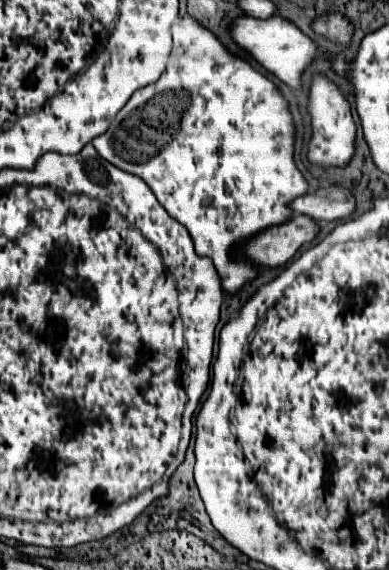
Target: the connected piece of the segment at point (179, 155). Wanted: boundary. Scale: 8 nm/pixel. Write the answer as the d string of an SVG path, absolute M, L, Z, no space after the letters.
M178 17L178 19L174 21L174 25L172 25L172 39L174 39L174 49L172 49L172 55L170 55L168 65L166 65L164 73L160 75L160 79L158 79L156 83L146 85L146 87L142 87L140 91L136 91L136 93L130 97L130 101L128 101L128 103L118 111L118 115L112 119L108 131L102 133L100 137L96 137L96 139L92 141L92 145L96 147L96 151L98 151L98 155L100 155L102 159L106 159L108 163L120 167L122 171L128 171L128 173L132 173L132 175L142 177L142 179L150 185L150 189L152 189L154 195L158 197L160 205L162 205L178 223L182 223L182 225L188 229L188 233L192 235L196 253L208 255L208 257L214 261L216 271L218 271L218 275L222 277L224 289L228 289L228 291L234 293L234 291L238 291L246 281L254 279L256 273L258 273L258 269L256 269L254 265L246 263L246 261L230 261L230 259L228 259L230 249L232 249L236 243L240 243L240 241L252 237L256 231L262 231L262 229L266 229L266 227L270 227L270 225L278 225L278 223L288 221L288 219L292 217L292 211L288 209L288 203L290 203L296 195L302 195L304 191L308 191L308 183L304 181L302 173L296 169L294 157L292 157L292 153L294 153L294 125L292 125L292 115L290 115L290 111L288 111L288 105L286 105L284 97L282 97L282 95L278 93L278 89L274 87L274 83L270 83L260 71L252 69L246 61L240 61L240 59L232 57L232 55L224 49L224 45L222 45L208 29L204 29L198 21L194 21L192 17Z

